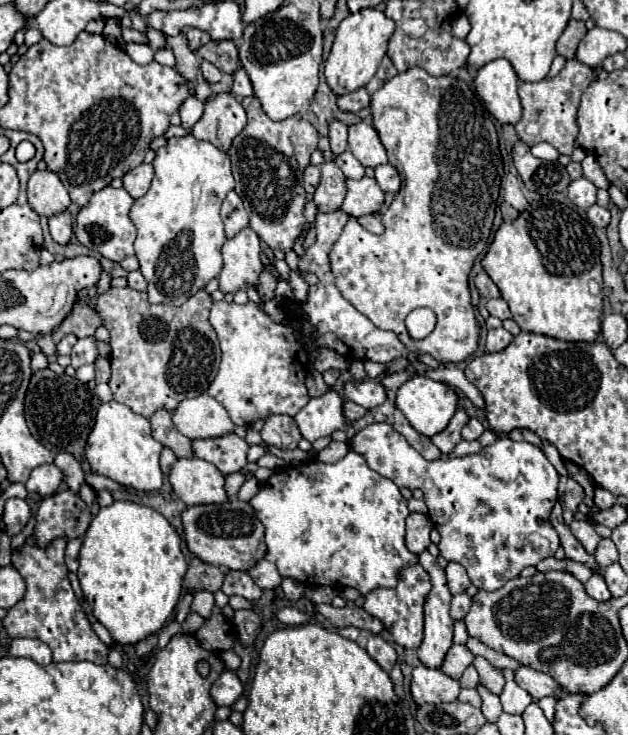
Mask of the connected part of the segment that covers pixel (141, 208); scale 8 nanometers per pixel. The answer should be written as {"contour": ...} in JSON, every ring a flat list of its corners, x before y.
{"contour":[[193,135,169,139,165,147,157,149,153,167,155,167,155,177,149,191,141,199,137,199,135,205,131,207,131,219,137,227,135,257,139,261,139,271,147,279,149,301,179,307,221,273,223,267,221,247,227,241,227,237,223,233,219,207,227,191,231,191,235,183,227,153,219,151,215,145,207,141,197,141]]}

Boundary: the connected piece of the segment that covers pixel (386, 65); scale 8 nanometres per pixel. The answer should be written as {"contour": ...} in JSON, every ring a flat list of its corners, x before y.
{"contour":[[385,57,385,59,381,61,379,69,377,69,377,77,379,77,381,81,389,81,389,79,391,79,391,77,395,77,395,75,397,75,397,69,393,67,391,59,389,59,389,57]]}

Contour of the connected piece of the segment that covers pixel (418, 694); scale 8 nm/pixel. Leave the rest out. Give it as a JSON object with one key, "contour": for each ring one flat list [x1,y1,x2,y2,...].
{"contour":[[417,665,413,669,413,681,411,681,411,695,415,703,443,703,443,701,455,701,461,691,461,685,457,679,445,675,439,669,429,669,425,665]]}

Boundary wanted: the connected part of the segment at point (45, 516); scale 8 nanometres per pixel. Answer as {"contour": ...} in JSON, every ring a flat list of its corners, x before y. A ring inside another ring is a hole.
{"contour":[[63,491,41,501,33,533,37,543,45,547,51,539,61,535,65,535,67,541,85,535,89,523,91,511,85,501,73,491]]}

